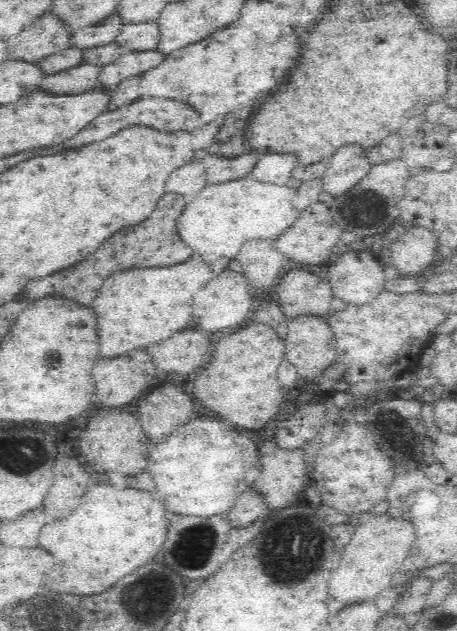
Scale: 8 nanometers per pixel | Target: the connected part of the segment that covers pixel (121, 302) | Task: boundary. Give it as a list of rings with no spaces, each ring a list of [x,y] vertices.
[[[199,255],[191,259],[159,269],[129,269],[123,273],[113,273],[99,297],[93,301],[93,309],[99,325],[101,357],[115,359],[131,349],[143,349],[151,343],[169,339],[175,331],[181,331],[191,321],[193,295],[213,279],[213,271]]]

